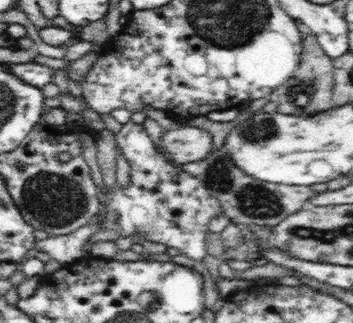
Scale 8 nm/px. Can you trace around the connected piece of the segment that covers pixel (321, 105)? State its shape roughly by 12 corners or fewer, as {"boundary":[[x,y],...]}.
{"boundary":[[301,20],[294,75],[261,112],[311,117],[335,108],[333,59]]}

